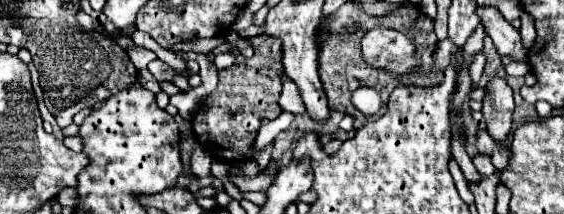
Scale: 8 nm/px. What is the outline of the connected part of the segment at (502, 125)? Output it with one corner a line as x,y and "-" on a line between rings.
493,75
493,79
487,83
481,113
493,139
501,141
509,135
513,115
513,91
503,77

